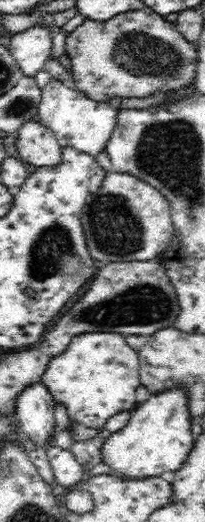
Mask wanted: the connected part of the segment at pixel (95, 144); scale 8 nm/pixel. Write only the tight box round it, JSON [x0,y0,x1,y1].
[38,79,118,157]

